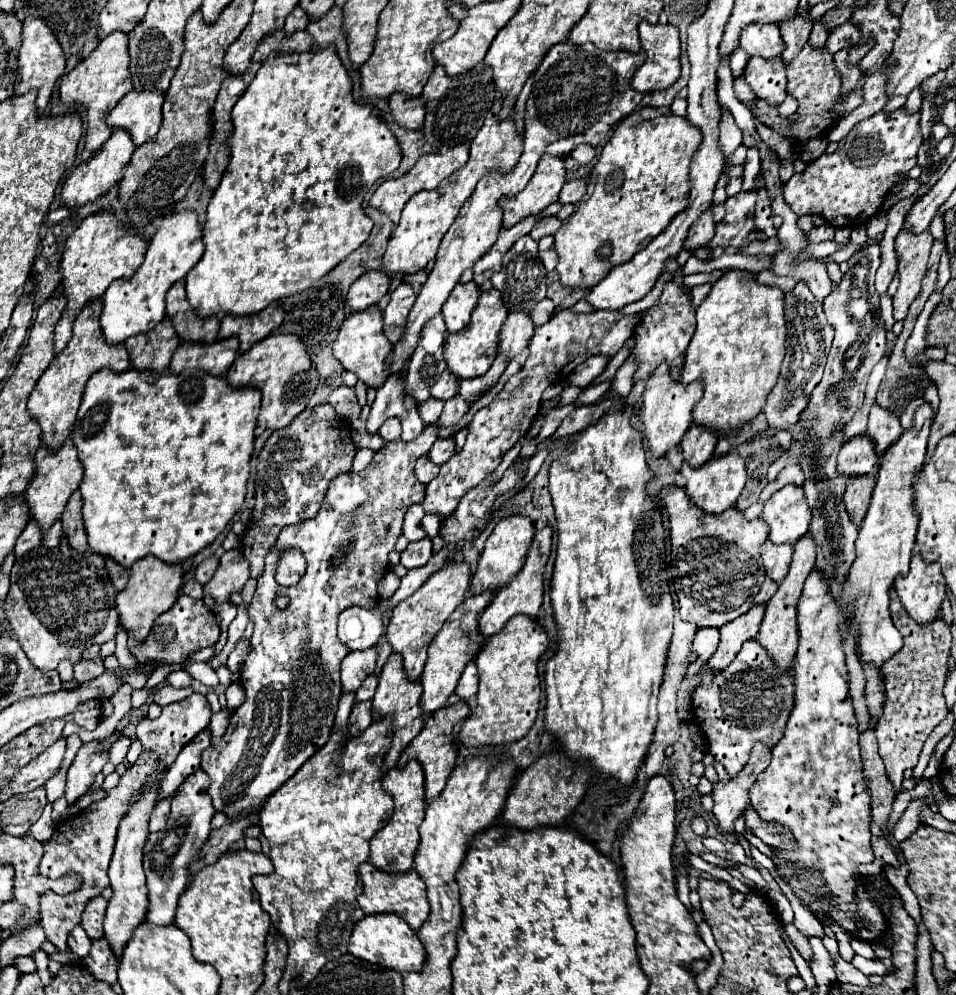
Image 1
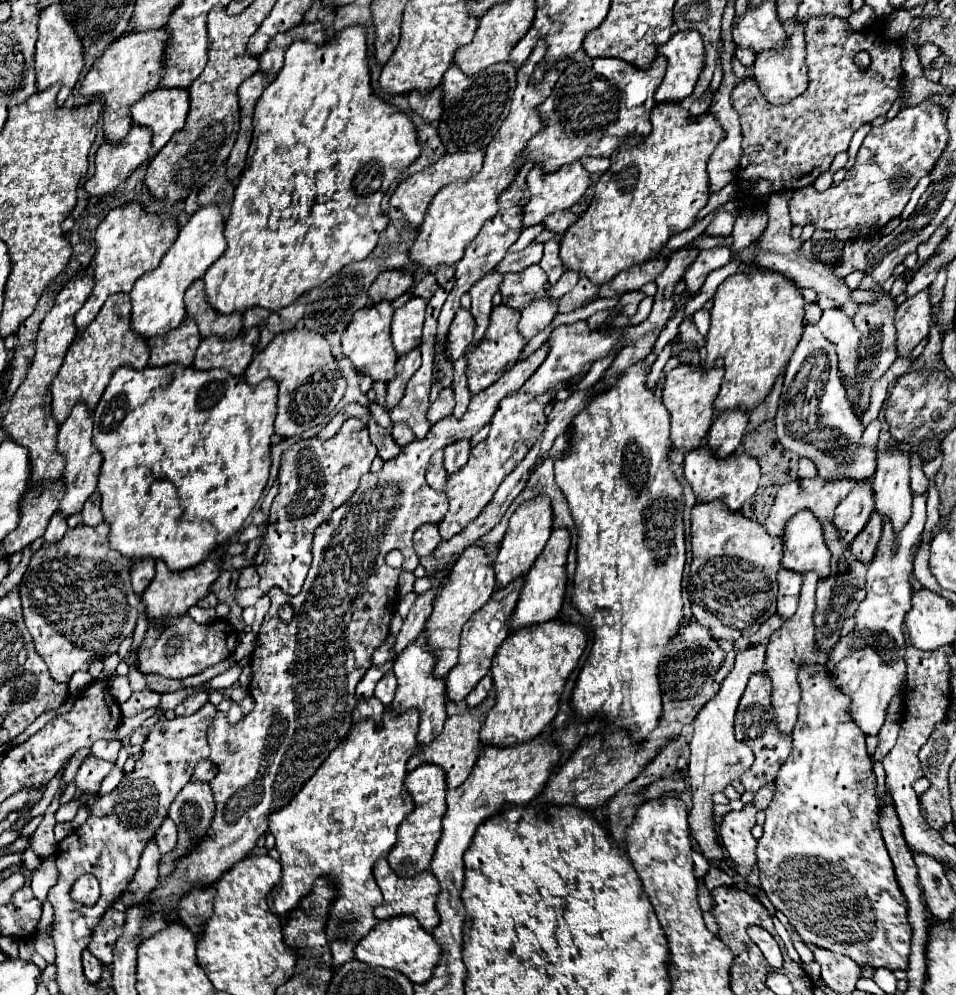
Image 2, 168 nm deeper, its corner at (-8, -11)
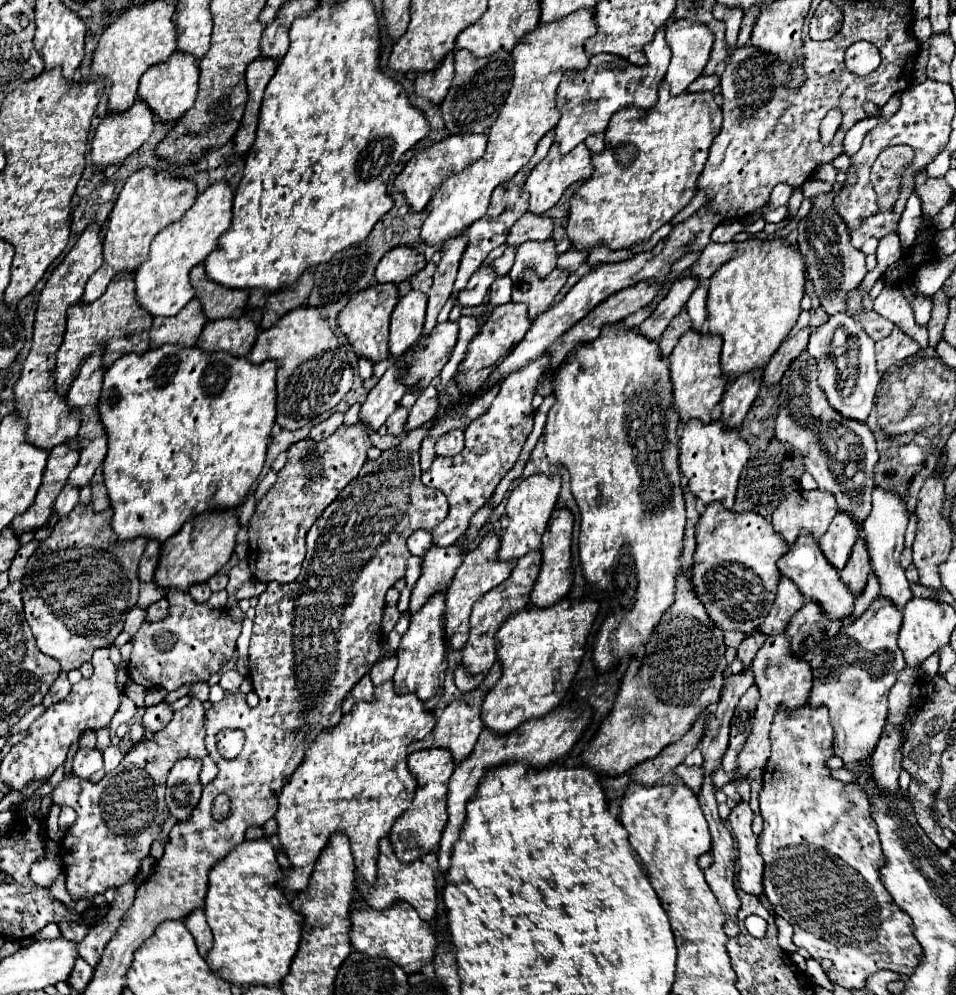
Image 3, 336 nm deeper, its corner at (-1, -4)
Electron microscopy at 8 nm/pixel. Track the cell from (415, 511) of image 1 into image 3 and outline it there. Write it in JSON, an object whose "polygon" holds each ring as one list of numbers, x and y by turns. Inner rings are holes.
{"polygon":[[418,530,408,538,408,550,412,556,424,556,428,552,428,548,432,548,432,538,428,530]]}

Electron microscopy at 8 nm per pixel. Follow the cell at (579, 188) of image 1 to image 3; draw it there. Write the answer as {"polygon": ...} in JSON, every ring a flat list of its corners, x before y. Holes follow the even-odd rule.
{"polygon":[[526,214,510,230,510,240,506,240,506,244,516,248,528,240,548,240,550,234,552,234,552,218]]}

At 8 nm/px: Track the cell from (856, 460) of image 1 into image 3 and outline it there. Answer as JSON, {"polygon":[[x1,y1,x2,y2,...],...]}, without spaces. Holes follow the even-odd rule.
{"polygon":[[838,512,838,516,832,520,828,532,818,540,818,546,824,554,824,558,840,572,852,552,854,542,858,540,858,524,844,512]]}

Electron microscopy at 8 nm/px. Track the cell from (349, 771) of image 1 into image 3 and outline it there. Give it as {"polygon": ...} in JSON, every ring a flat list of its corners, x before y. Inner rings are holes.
{"polygon":[[388,680,374,690,372,702,356,702,348,714,330,730,322,732,314,744,306,750,306,760,294,770,290,782,284,784,282,794,278,798,280,806,276,812,278,820,278,838,292,862,292,870,288,870,280,882,282,890,304,890,310,876,312,866,318,860,322,848,334,834,346,834,354,842,354,860,356,860,356,876,362,876,368,884,376,880,376,860,378,860,378,842,380,838,390,834,390,828,402,816,402,812,412,804,416,792,416,778,408,770,408,746,414,740,428,736,434,730,436,716,420,702,414,694,396,694,394,682]]}

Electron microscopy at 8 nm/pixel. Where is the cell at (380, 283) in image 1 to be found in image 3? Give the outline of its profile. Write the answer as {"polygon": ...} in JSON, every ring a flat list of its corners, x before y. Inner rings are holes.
{"polygon":[[392,248,376,268,378,282,392,282,400,284,410,276,418,274,426,266,426,258,412,248]]}

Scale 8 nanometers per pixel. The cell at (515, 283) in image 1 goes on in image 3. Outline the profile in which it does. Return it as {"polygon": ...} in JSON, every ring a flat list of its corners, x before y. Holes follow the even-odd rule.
{"polygon":[[504,276,504,278,496,278,492,282,492,288,490,288,490,304,488,308,496,308,500,304,506,304,510,302,510,292,512,292,512,280,510,276]]}

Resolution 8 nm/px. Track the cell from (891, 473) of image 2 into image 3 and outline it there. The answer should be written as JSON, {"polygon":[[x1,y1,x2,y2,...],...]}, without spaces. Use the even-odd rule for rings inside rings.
{"polygon":[[876,488,872,492,872,514,864,522,864,540,868,546,870,562,872,562,872,572,880,580,880,594,886,596,888,600,894,600,894,606,902,610,908,600,912,598,910,582,906,580,904,568,900,566,900,554,904,550,904,532,908,524,908,512,902,500,894,492,886,492,882,488]]}

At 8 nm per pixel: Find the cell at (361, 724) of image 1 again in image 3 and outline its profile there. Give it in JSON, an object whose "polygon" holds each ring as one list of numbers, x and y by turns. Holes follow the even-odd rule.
{"polygon":[[366,674,366,676,364,676,364,678,350,690,350,696,346,696,342,710,348,712,348,710,352,708,352,704,358,702,358,700,366,700,366,702,370,702,370,700,372,700,372,694,374,694,374,686,372,686,370,676]]}

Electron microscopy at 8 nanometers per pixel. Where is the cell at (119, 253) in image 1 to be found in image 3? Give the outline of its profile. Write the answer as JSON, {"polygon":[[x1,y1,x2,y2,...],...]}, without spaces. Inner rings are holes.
{"polygon":[[140,168,138,172,134,172,118,200,116,206,110,214,108,220,108,228,104,232,104,264,90,276,84,296,84,302,94,302,96,298,100,298,108,286,108,282,122,270,136,270,148,256,150,252,150,242,154,240,154,236,166,228,170,222,176,222,184,216,184,212,196,202,198,190,196,184,192,180,180,180,176,176,170,176,166,172,160,170,152,170,152,168]]}

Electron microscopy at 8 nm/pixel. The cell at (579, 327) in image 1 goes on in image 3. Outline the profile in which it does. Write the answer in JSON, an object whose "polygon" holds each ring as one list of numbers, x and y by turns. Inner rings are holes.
{"polygon":[[540,356,538,360,528,362,524,368,508,374,488,412,484,412,466,426,464,450,454,458,436,456,432,466,422,472,422,482,430,488,444,492,450,504,446,520,432,530,432,542,436,546,450,546,466,532,466,528,470,526,470,516,474,516,474,512,478,512,478,508,482,508,482,504,490,500,498,482,516,464,520,450,528,434,532,432,534,410,530,402,534,398,538,378,542,376,548,360,550,356]]}

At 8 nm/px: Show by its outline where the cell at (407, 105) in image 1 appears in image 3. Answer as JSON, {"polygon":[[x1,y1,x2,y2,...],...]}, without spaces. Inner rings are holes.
{"polygon":[[450,52,440,64,438,68,430,70,430,72,420,72,414,86,416,86,416,94,422,98,432,100,434,104,440,104,452,84,454,78,454,54]]}

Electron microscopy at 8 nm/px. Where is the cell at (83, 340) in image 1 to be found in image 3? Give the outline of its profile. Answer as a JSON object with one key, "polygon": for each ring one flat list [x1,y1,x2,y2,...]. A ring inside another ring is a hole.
{"polygon":[[122,272,118,274,106,288,106,292,90,302,90,304,72,304,68,308,68,324,64,342,58,350,58,366,56,366,56,390,58,394,66,394,70,384,74,382,74,376,78,374,78,368,82,360,92,352,96,344,106,346,104,354,104,366,112,366,112,362,124,354,142,354,150,348,150,328,152,328,152,316,148,312,142,312,138,308,138,300,134,300,134,272]]}

